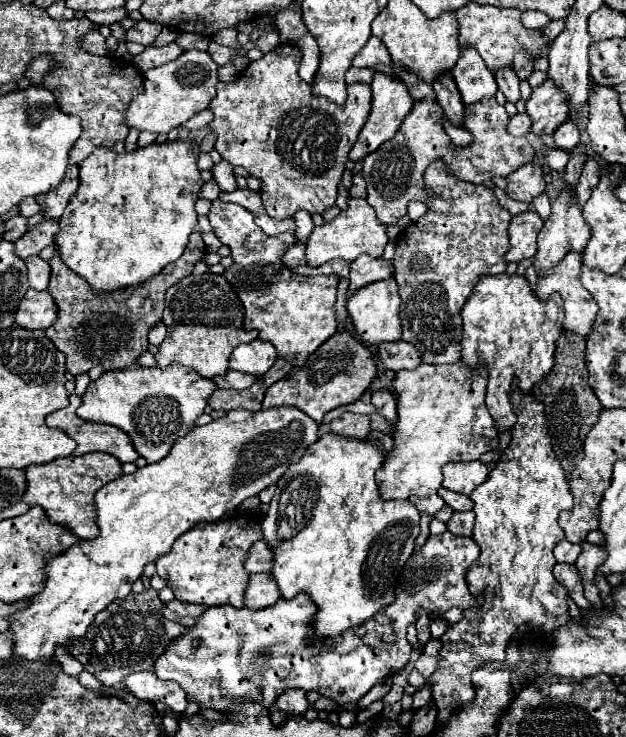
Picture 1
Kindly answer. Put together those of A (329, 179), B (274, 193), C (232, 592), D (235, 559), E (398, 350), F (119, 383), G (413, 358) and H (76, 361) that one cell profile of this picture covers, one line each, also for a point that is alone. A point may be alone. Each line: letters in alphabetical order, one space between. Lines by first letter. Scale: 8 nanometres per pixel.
A B
C D
E G
F
H

